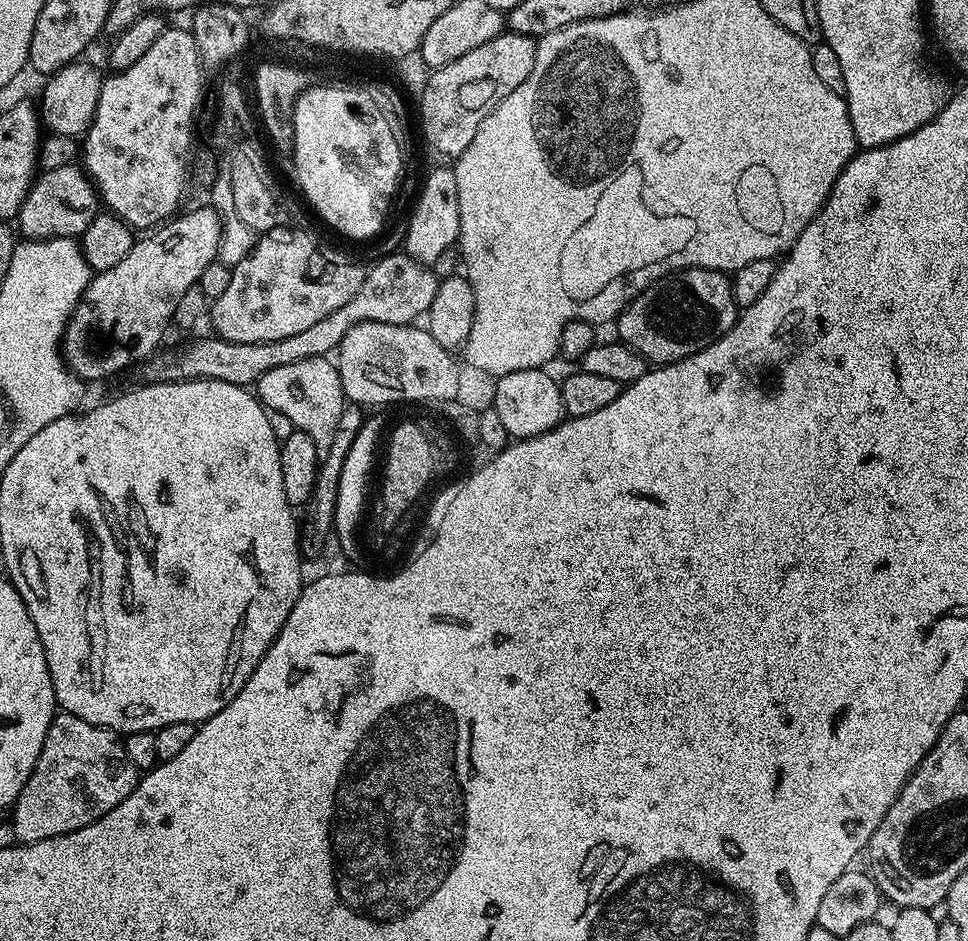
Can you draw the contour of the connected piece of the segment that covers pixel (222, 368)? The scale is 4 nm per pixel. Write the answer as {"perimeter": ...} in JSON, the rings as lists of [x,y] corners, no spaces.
{"perimeter":[[[328,316],[322,318],[322,322],[314,322],[314,326],[300,331],[299,334],[292,334],[290,338],[278,339],[272,343],[234,344],[219,338],[211,339],[198,338],[198,362],[202,362],[202,366],[206,368],[210,380],[221,380],[241,386],[255,385],[262,378],[262,374],[274,370],[274,366],[288,366],[290,362],[302,361],[307,357],[327,357],[338,348],[334,343],[334,322]]]}

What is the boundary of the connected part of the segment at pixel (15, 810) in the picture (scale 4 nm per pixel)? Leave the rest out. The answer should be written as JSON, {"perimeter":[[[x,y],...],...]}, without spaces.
{"perimeter":[[[57,711],[46,730],[38,762],[10,809],[12,832],[21,844],[33,844],[46,838],[70,834],[82,826],[90,826],[102,818],[102,814],[114,810],[114,806],[122,803],[135,790],[137,783],[138,770],[134,762],[130,762],[124,741],[117,733],[102,726],[94,726],[69,712]]]}

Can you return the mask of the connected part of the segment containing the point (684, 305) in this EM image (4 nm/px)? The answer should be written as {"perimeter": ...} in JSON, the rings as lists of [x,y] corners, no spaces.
{"perimeter":[[[685,266],[667,276],[661,276],[636,295],[636,299],[620,313],[619,339],[629,348],[635,348],[653,365],[673,364],[695,352],[701,352],[718,338],[722,338],[736,324],[738,305],[732,292],[732,280],[725,273],[715,272],[710,266]]]}

